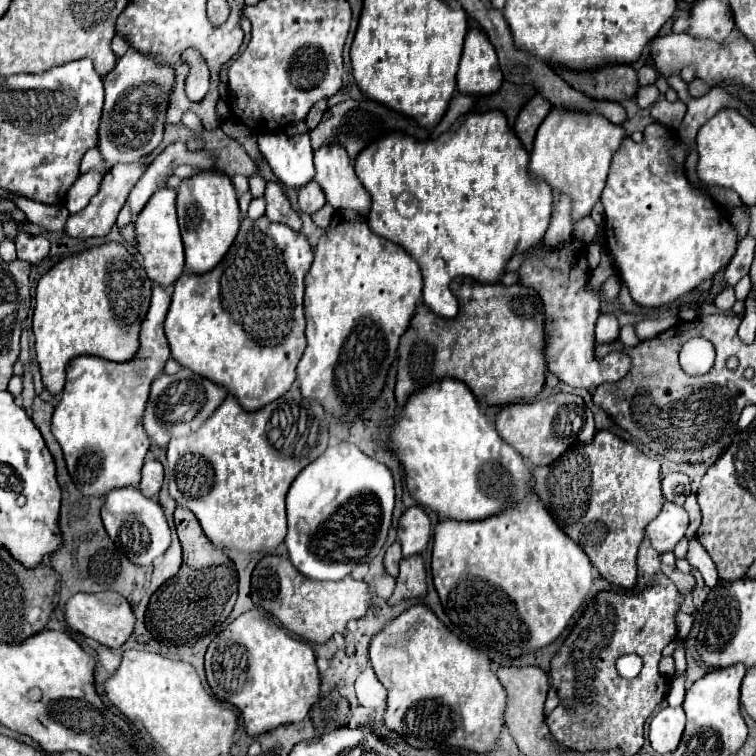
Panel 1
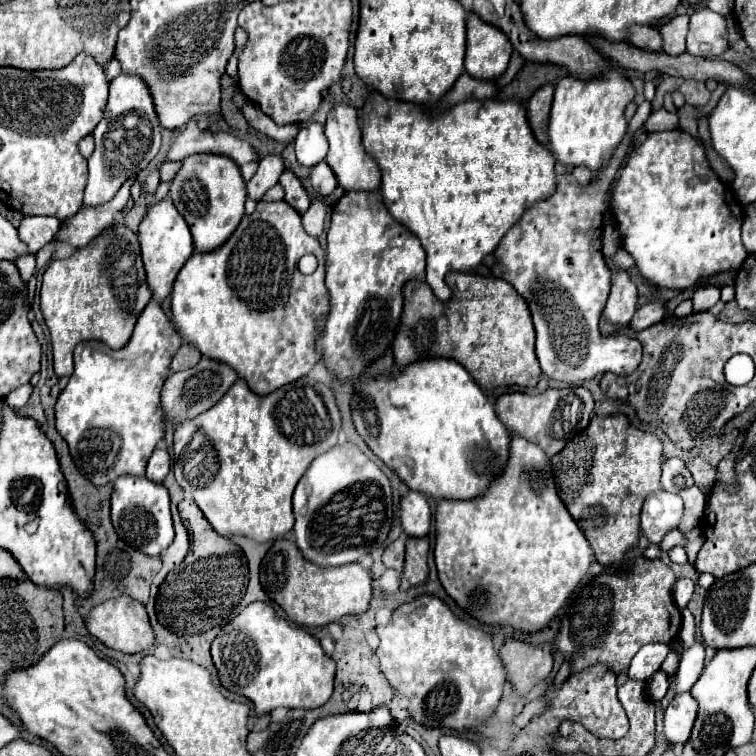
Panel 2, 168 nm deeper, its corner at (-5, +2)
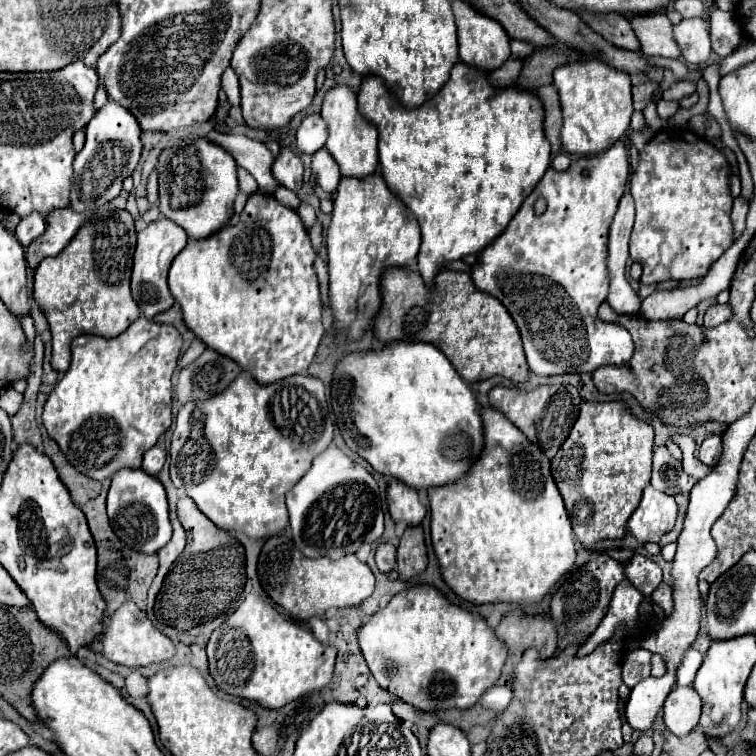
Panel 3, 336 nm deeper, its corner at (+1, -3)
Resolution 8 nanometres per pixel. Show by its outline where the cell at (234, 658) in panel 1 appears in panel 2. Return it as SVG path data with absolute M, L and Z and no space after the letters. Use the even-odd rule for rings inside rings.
M251 602L241 614L237 614L227 626L219 630L219 636L211 644L211 656L215 662L215 668L219 672L221 684L245 698L249 698L255 704L255 712L269 714L271 710L283 706L283 708L317 708L329 700L333 694L333 680L335 680L335 662L329 658L319 640L313 638L307 630L289 624L285 618L281 618L275 608L267 602Z

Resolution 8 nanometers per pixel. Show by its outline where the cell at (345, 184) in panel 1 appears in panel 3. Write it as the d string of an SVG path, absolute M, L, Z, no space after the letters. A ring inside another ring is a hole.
M343 85L333 87L331 91L327 91L327 95L323 99L321 117L325 119L327 131L329 131L325 149L337 161L337 165L341 169L341 177L365 179L365 177L373 175L377 171L377 165L379 165L379 159L377 159L377 129L359 115L357 95L349 87L343 87Z

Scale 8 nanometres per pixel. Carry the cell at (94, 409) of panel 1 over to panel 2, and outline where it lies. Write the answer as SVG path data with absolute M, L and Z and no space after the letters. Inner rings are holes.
M155 300L141 312L123 348L111 350L99 340L77 344L75 372L57 398L55 420L57 432L69 444L75 466L95 486L115 482L125 474L145 474L149 456L165 436L165 414L159 396L169 376L171 358L181 344L183 338Z

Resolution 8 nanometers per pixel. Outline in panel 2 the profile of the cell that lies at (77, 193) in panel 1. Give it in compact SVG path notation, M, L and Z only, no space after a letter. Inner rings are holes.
M119 74L109 88L109 102L103 120L93 130L95 150L89 156L89 182L85 188L83 206L99 206L111 200L125 180L137 176L159 152L161 126L153 108L153 100L147 94L147 84L139 76Z

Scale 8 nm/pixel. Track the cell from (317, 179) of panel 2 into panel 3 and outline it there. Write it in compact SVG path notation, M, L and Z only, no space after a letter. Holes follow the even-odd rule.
M319 149L313 155L313 163L311 163L311 171L315 175L315 183L327 191L327 193L335 193L337 185L341 181L341 173L337 169L337 163L333 161L333 157L329 157L327 149Z

